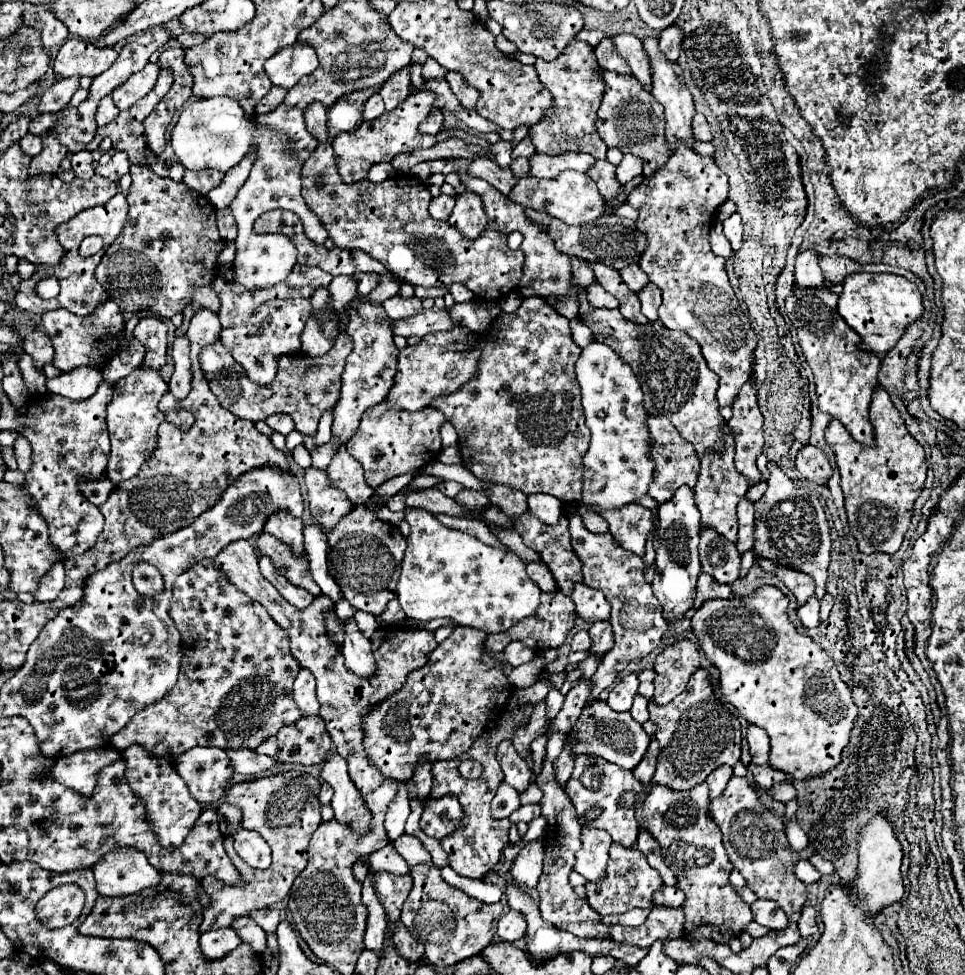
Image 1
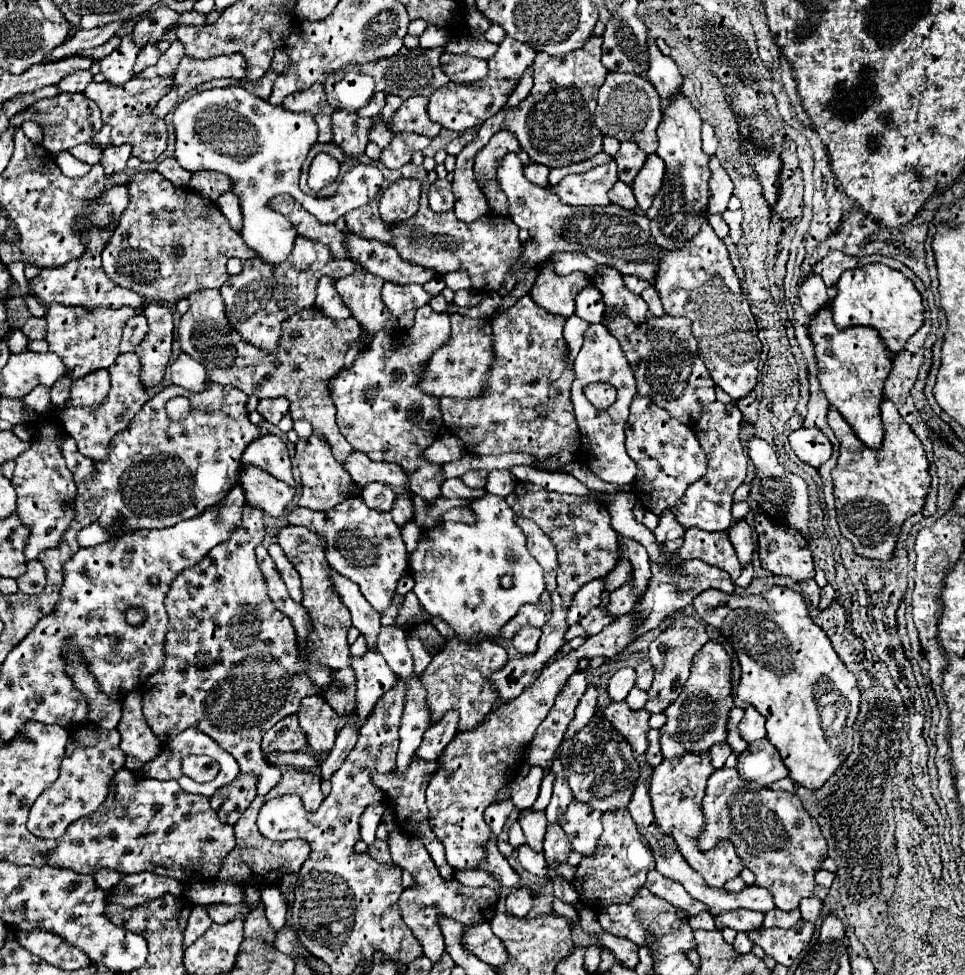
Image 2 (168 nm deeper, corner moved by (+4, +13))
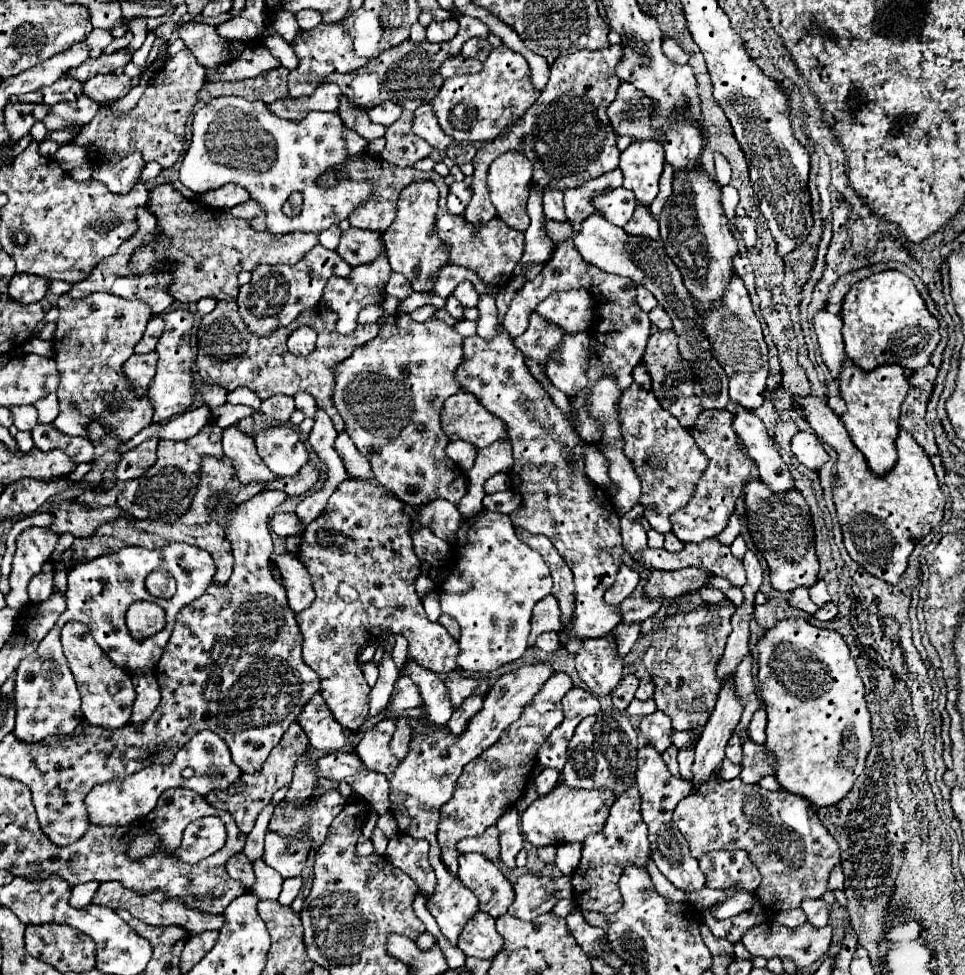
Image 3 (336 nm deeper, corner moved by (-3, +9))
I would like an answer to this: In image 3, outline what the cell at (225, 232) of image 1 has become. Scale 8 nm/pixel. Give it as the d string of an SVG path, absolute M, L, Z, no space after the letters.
M248 200L248 202L242 202L238 206L234 206L230 210L232 216L238 216L238 218L244 218L254 230L266 230L266 222L262 222L262 218L266 218L262 206L254 200Z

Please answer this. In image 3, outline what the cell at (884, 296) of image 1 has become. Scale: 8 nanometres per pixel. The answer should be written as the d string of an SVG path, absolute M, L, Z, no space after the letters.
M886 270L854 284L842 302L842 320L846 356L864 372L882 364L898 364L914 372L930 362L940 342L938 320L926 310L914 282L898 270Z

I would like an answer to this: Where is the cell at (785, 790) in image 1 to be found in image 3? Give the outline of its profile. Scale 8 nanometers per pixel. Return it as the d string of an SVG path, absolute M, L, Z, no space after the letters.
M744 740L744 760L740 764L740 780L746 784L758 784L758 780L766 774L774 774L774 758L766 754L762 744Z

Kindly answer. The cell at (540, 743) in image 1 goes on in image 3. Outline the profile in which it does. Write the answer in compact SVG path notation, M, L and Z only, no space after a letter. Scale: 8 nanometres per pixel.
M544 768L536 778L534 778L534 788L538 788L538 794L544 796L548 794L558 782L562 780L562 774L554 768Z

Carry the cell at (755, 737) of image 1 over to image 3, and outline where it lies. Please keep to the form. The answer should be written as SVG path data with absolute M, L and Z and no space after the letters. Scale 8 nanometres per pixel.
M760 706L760 708L756 710L756 714L752 716L752 720L750 720L750 726L748 726L748 736L750 736L754 742L764 744L764 742L766 742L764 728L766 728L766 710L764 710L764 706Z

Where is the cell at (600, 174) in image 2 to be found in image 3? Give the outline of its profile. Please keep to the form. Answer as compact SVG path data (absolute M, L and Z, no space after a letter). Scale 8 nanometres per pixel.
M616 188L606 194L598 194L594 198L594 204L606 220L610 220L612 224L616 224L620 228L632 218L632 214L636 210L634 194L626 188Z

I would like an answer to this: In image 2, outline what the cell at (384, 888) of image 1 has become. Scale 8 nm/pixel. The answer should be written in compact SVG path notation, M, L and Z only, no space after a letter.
M377 840L373 846L369 846L369 856L371 856L371 858L375 858L375 862L381 862L381 864L393 866L391 856L389 856L389 846L387 846L387 844L383 844L381 840Z

